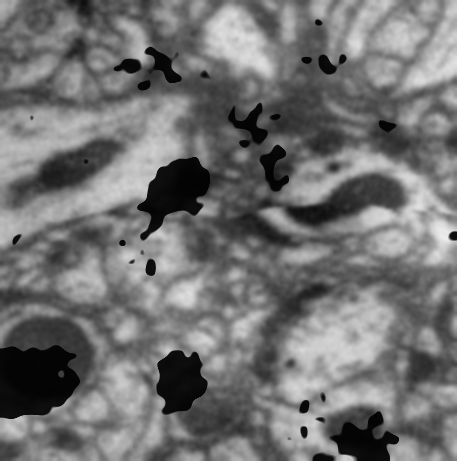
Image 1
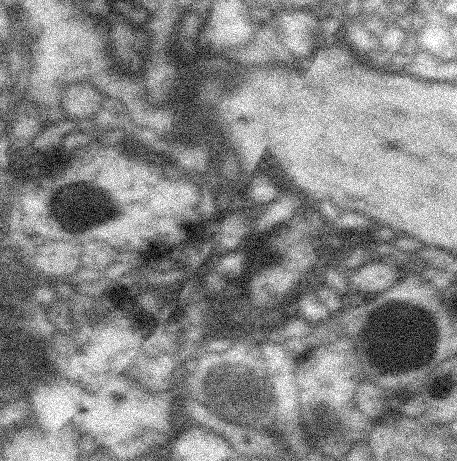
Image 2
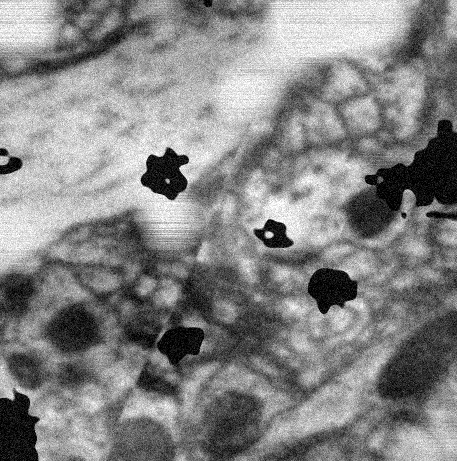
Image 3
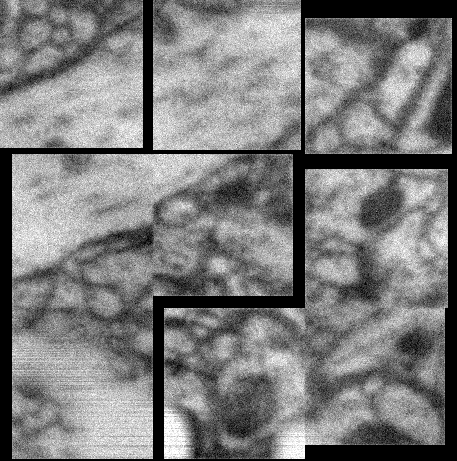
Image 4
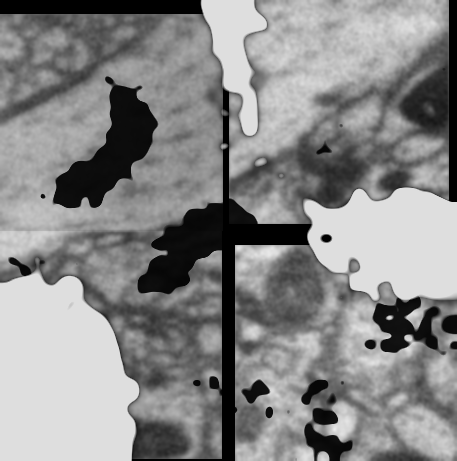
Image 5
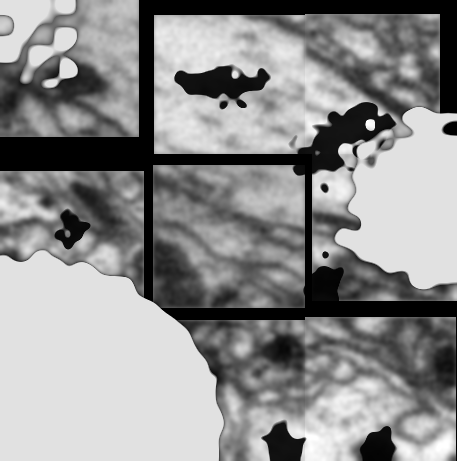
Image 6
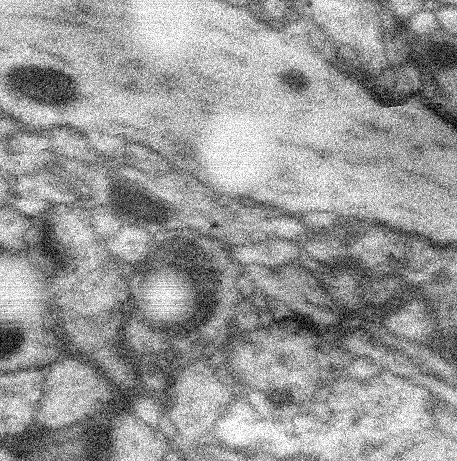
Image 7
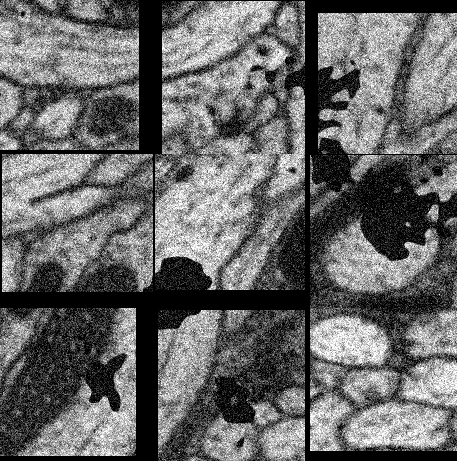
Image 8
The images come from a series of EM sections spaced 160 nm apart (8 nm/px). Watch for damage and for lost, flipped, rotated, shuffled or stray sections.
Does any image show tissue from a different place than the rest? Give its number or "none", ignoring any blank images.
8

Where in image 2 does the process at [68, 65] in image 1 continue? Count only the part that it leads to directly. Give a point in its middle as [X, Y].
[426, 65]

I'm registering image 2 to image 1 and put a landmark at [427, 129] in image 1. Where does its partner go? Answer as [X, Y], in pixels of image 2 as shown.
[37, 142]

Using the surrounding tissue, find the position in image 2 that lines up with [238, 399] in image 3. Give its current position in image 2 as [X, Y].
[221, 368]

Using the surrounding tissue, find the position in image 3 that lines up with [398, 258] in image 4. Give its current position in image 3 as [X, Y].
[400, 261]

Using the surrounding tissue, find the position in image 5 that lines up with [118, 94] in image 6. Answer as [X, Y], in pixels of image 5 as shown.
[315, 104]

